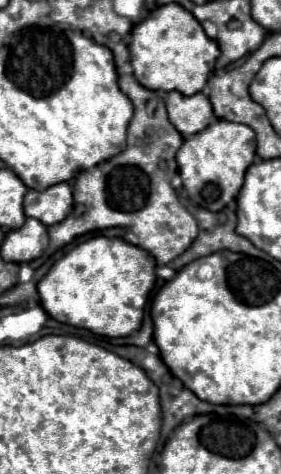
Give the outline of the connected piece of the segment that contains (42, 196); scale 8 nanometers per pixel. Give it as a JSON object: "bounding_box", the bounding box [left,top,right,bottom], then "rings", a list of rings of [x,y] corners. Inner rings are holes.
{"bounding_box":[23,182,73,226],"rings":[[[59,182],[45,190],[29,189],[25,194],[23,208],[25,216],[37,218],[45,226],[57,224],[73,210],[71,186],[67,182]]]}

